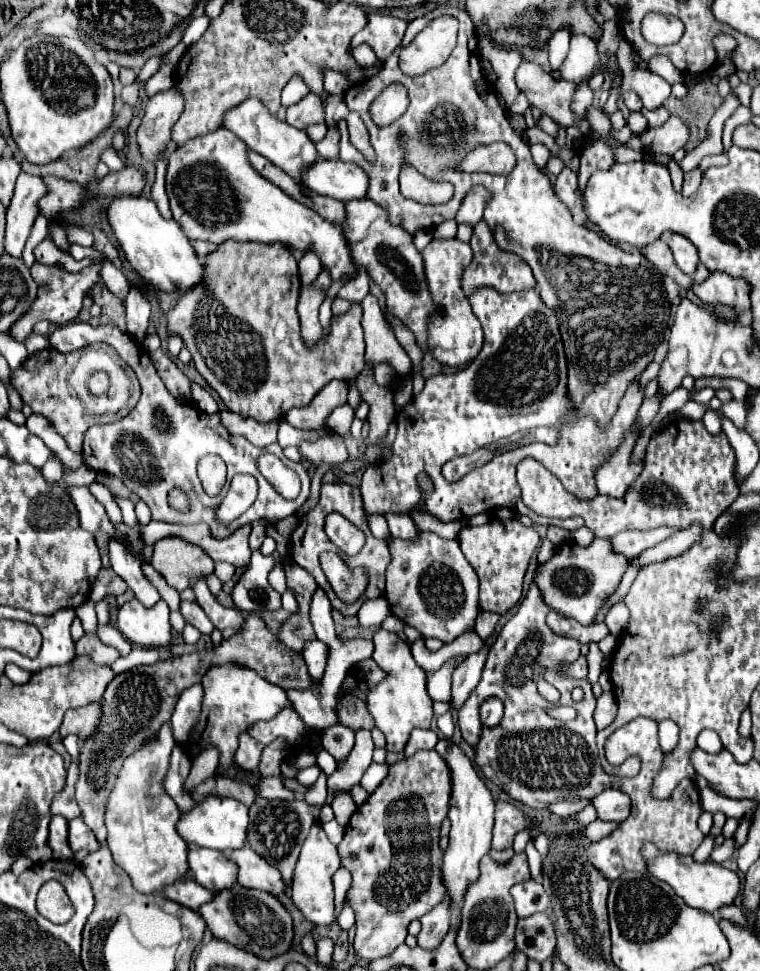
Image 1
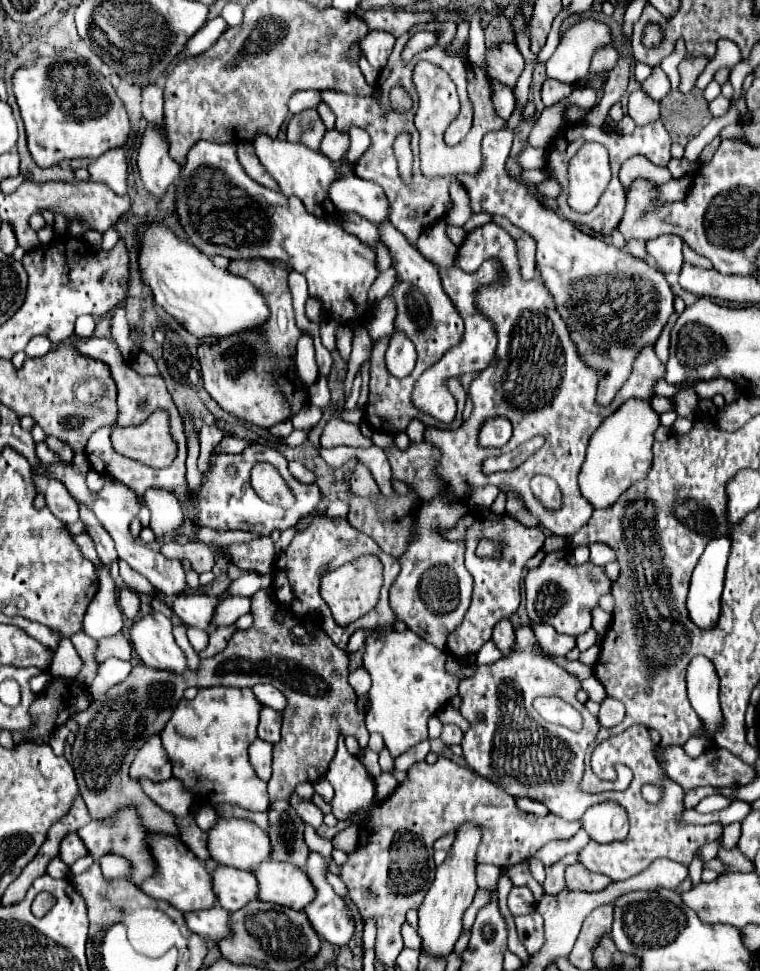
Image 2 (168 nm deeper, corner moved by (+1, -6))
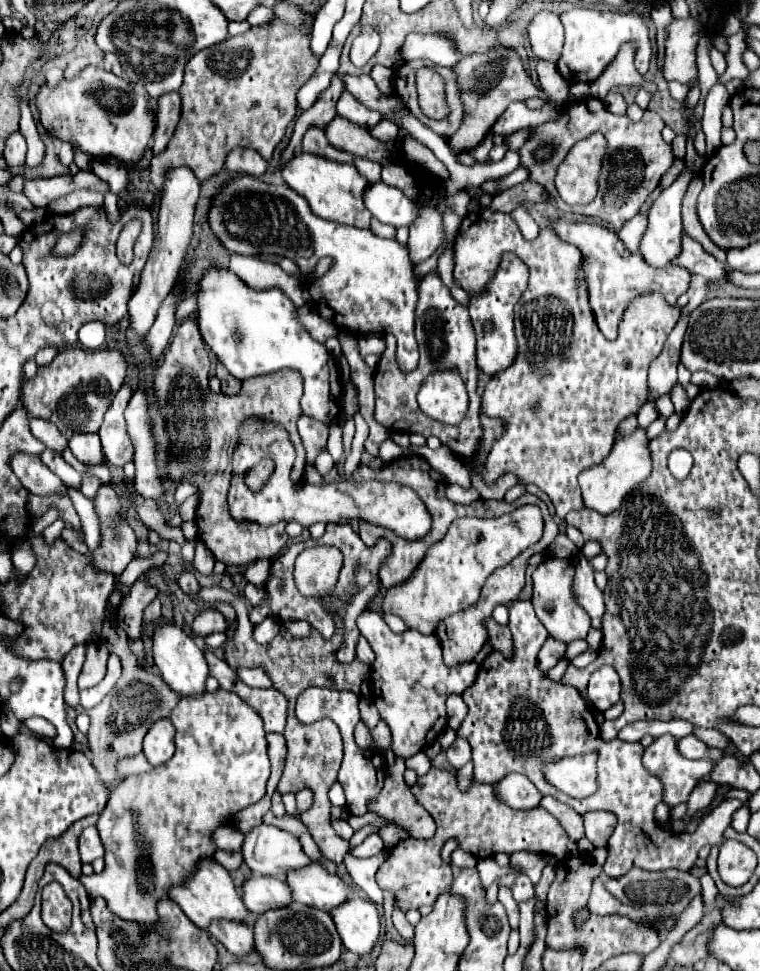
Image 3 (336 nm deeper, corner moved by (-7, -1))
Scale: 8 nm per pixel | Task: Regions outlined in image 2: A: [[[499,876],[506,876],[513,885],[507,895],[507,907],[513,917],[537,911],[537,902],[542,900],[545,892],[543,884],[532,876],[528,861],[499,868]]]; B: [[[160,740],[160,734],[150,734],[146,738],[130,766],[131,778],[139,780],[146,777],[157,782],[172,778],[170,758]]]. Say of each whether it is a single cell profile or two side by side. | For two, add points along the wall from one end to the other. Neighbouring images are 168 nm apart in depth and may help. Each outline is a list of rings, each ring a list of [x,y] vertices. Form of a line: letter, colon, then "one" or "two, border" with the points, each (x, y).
A: two, border (513, 886), (524, 885), (537, 901)
B: one

